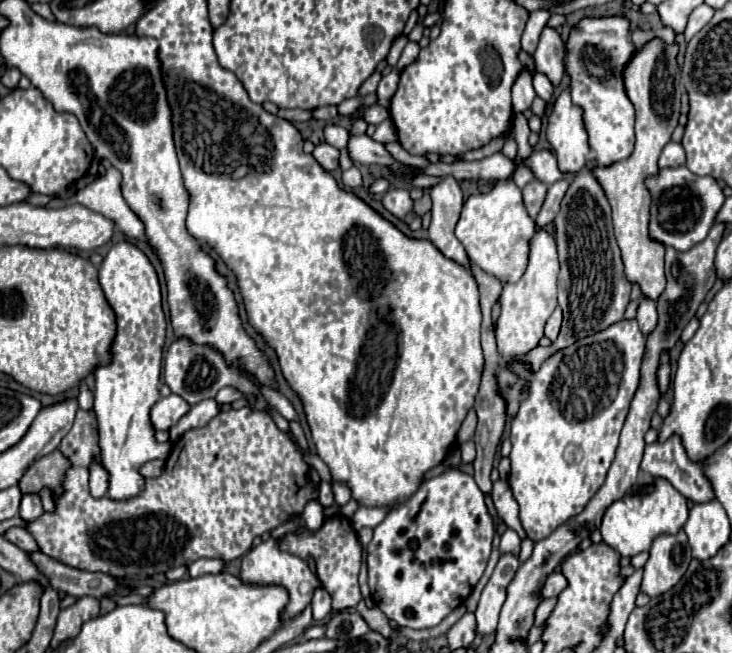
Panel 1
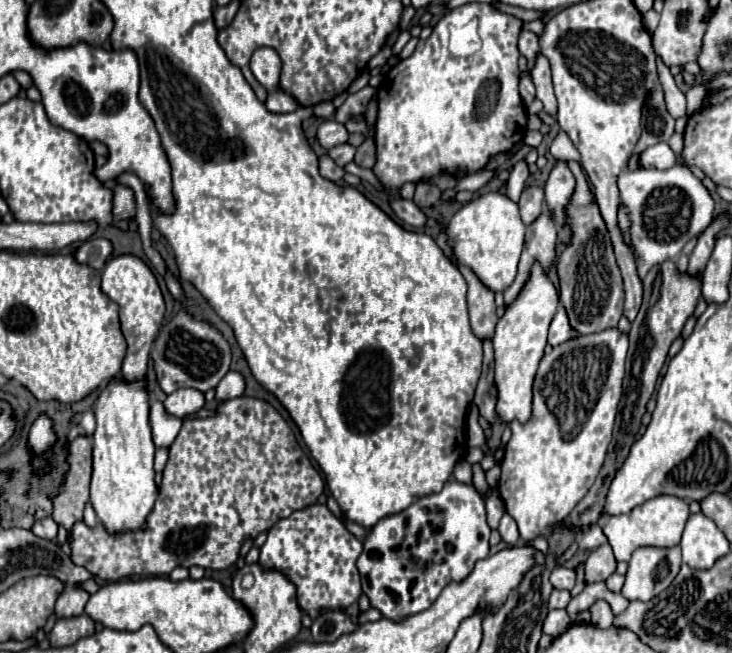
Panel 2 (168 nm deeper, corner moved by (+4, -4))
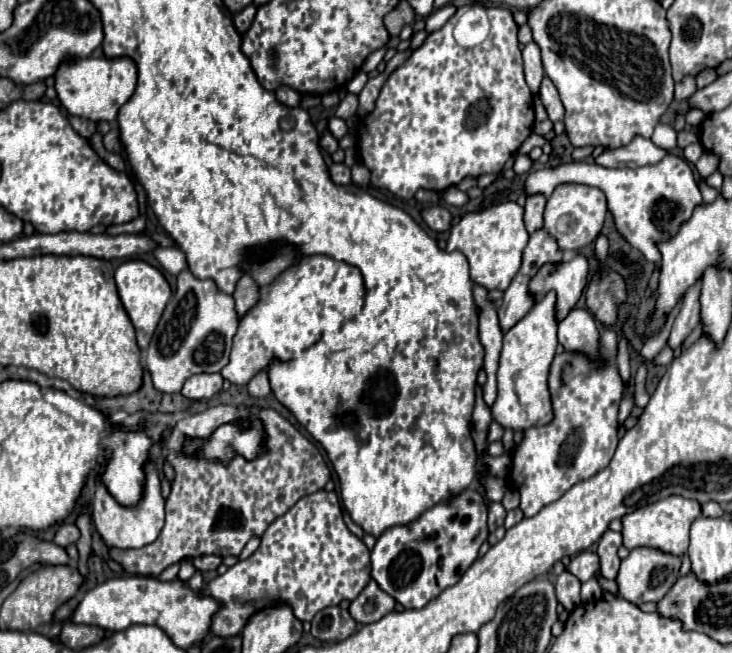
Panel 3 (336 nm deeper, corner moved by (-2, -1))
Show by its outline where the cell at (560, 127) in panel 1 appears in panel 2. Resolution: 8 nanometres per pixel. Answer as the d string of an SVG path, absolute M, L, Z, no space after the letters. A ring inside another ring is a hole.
M557 161L545 183L545 203L557 223L565 223L563 209L565 209L567 201L571 199L573 189L575 189L575 177L573 177L567 161Z

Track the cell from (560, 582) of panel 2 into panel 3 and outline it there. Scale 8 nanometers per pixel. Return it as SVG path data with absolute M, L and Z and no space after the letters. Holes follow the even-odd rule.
M579 552L571 558L567 570L575 574L581 582L587 582L589 578L595 578L599 574L599 556L595 552Z

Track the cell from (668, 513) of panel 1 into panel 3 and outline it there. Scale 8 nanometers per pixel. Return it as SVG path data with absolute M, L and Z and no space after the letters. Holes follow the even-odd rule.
M667 496L659 502L653 502L623 516L623 530L621 530L623 546L627 550L633 550L637 546L649 546L667 554L683 556L689 546L689 526L699 516L701 516L701 504L697 500L689 500L683 496Z

